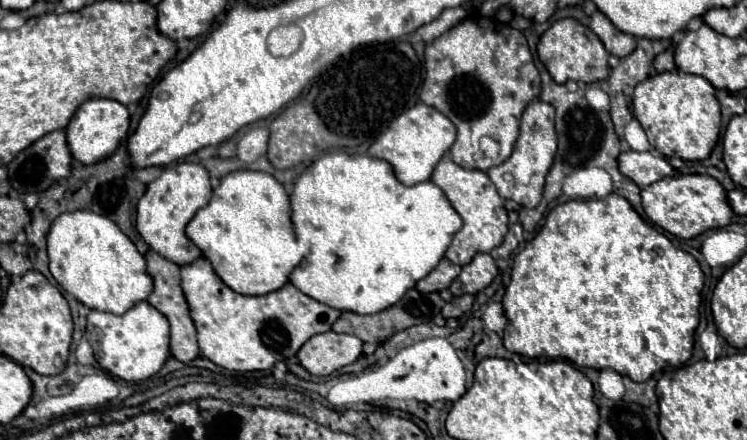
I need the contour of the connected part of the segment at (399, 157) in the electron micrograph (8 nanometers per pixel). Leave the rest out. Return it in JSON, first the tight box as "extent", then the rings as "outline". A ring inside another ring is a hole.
{"extent":[369,103,455,185],"outline":[[[417,103],[415,107],[401,113],[389,123],[389,127],[369,147],[369,155],[387,161],[393,167],[395,177],[403,185],[415,185],[421,181],[429,181],[433,167],[449,151],[453,141],[455,141],[453,123],[433,107],[425,103]]]}

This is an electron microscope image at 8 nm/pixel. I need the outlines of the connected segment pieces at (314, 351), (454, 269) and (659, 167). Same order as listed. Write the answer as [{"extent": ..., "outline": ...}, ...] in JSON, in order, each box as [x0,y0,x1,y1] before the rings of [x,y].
[{"extent":[297,333,363,375],"outline":[[[319,333],[313,335],[297,353],[299,363],[311,373],[311,375],[331,375],[333,371],[353,363],[361,355],[363,341],[345,335],[345,333]]]},{"extent":[417,259,461,293],"outline":[[[441,259],[439,265],[427,277],[423,277],[417,283],[417,291],[421,291],[421,293],[433,293],[433,291],[447,289],[453,283],[453,279],[459,275],[459,271],[461,271],[459,265],[453,265],[447,259]]]},{"extent":[617,151,677,187],"outline":[[[625,151],[617,157],[617,163],[619,163],[619,171],[639,187],[647,187],[667,175],[677,175],[677,171],[669,165],[667,159],[655,157],[649,151],[643,153]]]}]

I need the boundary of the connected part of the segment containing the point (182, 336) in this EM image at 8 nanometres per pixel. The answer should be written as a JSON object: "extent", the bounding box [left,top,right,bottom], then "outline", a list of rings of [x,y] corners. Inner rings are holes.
{"extent":[145,251,199,363],"outline":[[[147,251],[145,253],[145,261],[147,261],[147,273],[153,279],[153,291],[147,297],[147,303],[153,305],[159,313],[163,313],[171,325],[171,355],[183,363],[189,363],[191,359],[199,357],[199,345],[197,345],[197,335],[195,335],[195,325],[189,317],[189,307],[187,301],[183,297],[183,291],[179,287],[179,265],[175,265],[173,261],[157,255],[155,251]]]}

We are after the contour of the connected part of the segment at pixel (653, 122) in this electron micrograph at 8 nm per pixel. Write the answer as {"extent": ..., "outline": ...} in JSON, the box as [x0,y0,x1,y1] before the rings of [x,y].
{"extent":[633,71,721,161],"outline":[[[683,71],[657,73],[635,87],[633,115],[647,133],[651,147],[665,157],[681,157],[685,161],[703,161],[717,143],[721,129],[721,109],[715,87],[699,77]]]}

